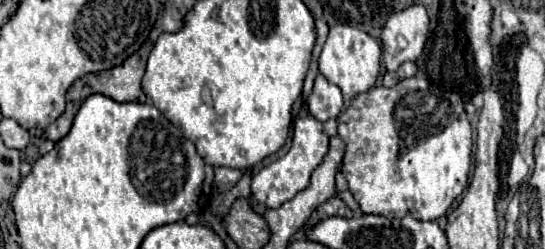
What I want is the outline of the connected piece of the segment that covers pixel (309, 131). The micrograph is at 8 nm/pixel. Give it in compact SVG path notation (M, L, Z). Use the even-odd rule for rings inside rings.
M298 117L294 121L294 137L292 137L292 147L290 151L272 161L270 165L262 167L254 177L252 177L252 197L268 207L268 209L278 209L282 203L290 201L298 191L308 187L310 173L320 165L322 157L328 153L328 135L322 129L322 123L316 121L314 117Z

